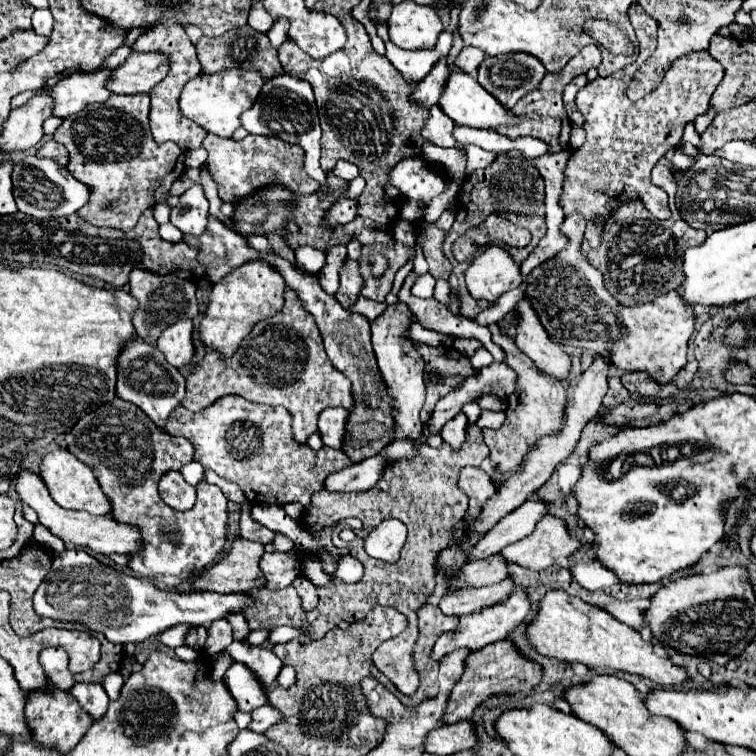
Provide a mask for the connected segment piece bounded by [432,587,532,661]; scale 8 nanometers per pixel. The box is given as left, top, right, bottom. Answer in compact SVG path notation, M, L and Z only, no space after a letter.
M518 587L510 597L508 601L502 601L498 605L492 605L488 609L480 609L472 615L464 615L460 617L460 623L456 627L456 631L448 631L448 633L442 633L434 645L434 651L432 651L432 657L436 661L440 661L444 655L460 649L460 647L470 647L470 649L480 649L488 643L494 643L494 641L500 641L500 639L506 639L520 623L524 623L528 611L532 607L532 601L530 601L530 595L528 595L528 589L524 587Z

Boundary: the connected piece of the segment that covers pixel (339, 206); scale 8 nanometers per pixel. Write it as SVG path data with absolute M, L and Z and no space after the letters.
M340 199L326 215L326 221L328 225L342 225L342 223L348 223L356 217L356 199Z

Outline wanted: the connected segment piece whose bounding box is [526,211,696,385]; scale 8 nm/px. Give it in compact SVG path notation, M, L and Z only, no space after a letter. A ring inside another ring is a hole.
M574 211L564 219L562 233L570 239L568 247L560 251L554 259L538 265L528 277L528 287L526 287L526 297L532 303L534 311L540 315L540 323L544 329L550 333L550 337L558 343L564 345L574 345L580 349L588 349L592 353L604 353L606 349L612 351L612 363L624 371L644 371L658 383L668 383L672 381L680 369L688 363L688 339L694 333L694 323L696 323L696 313L692 305L684 305L684 297L676 291L668 291L666 295L656 297L656 301L644 303L640 307L622 307L602 285L602 275L598 269L594 269L588 261L586 255L580 249L580 243L584 239L584 229L586 229L586 219L582 213Z

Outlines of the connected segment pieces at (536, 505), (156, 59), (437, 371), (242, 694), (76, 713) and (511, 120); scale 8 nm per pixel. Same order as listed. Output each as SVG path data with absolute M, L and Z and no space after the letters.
M528 499L524 505L508 513L504 519L500 519L470 551L470 559L482 559L490 557L494 553L500 553L504 547L508 547L514 541L520 541L528 533L532 533L536 521L548 513L548 503L538 499Z
M132 53L112 75L108 89L122 95L150 93L170 69L168 55L164 53Z
M418 343L416 349L426 361L424 369L424 383L426 383L426 401L420 411L422 423L426 423L432 415L432 409L440 397L456 389L466 377L474 375L476 369L470 365L468 357L458 353L456 349L444 349L444 347L428 347L424 343Z
M234 663L226 671L224 683L228 685L232 697L236 699L238 709L244 713L252 713L254 709L268 703L268 691L264 689L264 685L256 677L256 673L252 673L242 663Z
M48 683L38 693L26 695L26 719L32 729L34 741L40 741L42 745L54 745L62 753L68 753L68 749L72 749L84 737L88 727L92 727L94 723L92 717L88 717L84 709L80 709L78 701L70 695L70 691L58 689L54 683Z
M452 73L448 77L446 89L440 97L440 107L444 113L448 113L450 119L456 121L456 125L464 125L464 127L472 127L472 129L492 129L496 131L500 125L514 125L516 121L520 121L520 117L516 117L516 113L512 113L508 107L500 105L500 101L496 101L496 97L492 97L486 89L482 89L482 85L466 73Z

